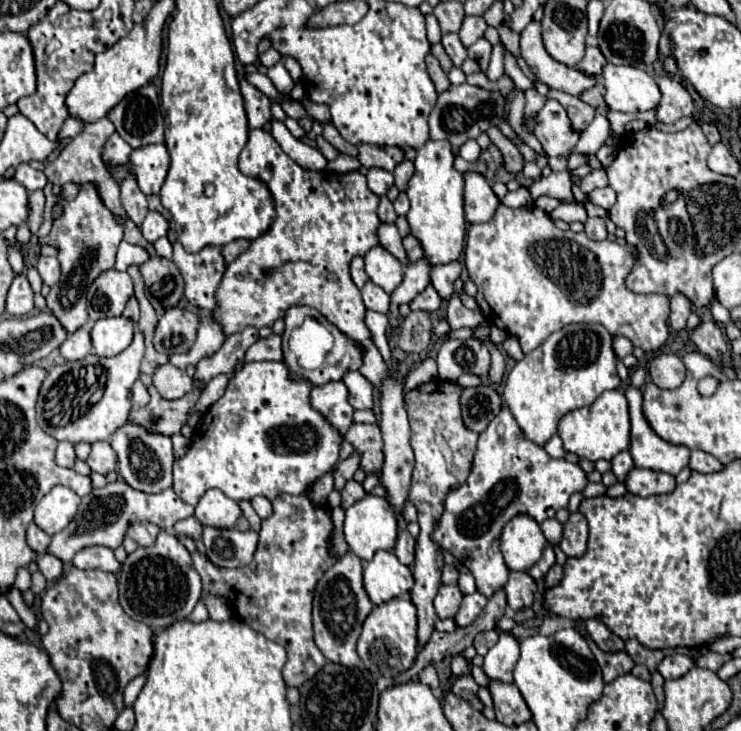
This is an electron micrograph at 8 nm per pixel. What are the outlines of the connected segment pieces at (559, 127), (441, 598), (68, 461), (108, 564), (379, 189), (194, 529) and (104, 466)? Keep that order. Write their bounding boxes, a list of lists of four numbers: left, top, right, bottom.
[[536,99,580,157],[434,585,462,619],[56,441,76,467],[72,545,120,573],[366,167,394,197],[174,517,202,541],[86,441,116,475]]

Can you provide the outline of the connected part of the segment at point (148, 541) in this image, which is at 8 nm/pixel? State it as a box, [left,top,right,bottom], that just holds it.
[126,521,160,547]

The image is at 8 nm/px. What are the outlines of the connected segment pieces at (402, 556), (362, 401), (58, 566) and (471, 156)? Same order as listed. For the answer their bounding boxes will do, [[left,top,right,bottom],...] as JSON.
[[394,531,416,567],[342,371,374,409],[38,553,62,583],[458,141,480,161]]

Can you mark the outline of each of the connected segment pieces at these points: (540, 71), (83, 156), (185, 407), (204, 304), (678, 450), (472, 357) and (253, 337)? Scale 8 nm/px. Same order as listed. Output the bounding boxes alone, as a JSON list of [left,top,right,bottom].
[[519,19,596,95],[44,117,154,255],[128,385,204,437],[172,241,226,311],[626,385,690,475],[436,339,490,381],[194,327,258,385]]

